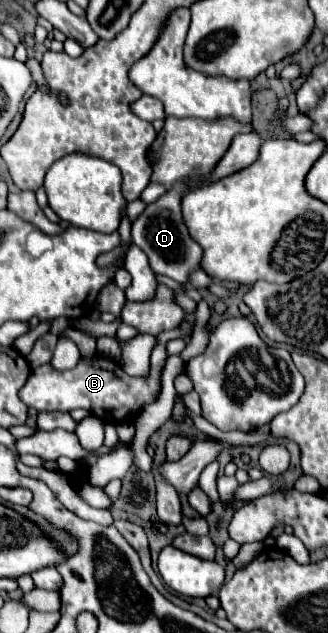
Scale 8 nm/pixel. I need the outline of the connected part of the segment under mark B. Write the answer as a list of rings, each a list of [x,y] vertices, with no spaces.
[[[180,328],[166,330],[156,336],[159,342],[152,350],[148,378],[130,378],[128,374],[124,374],[120,364],[116,364],[108,358],[102,358],[102,356],[94,356],[92,360],[82,358],[76,368],[64,370],[64,372],[56,372],[50,364],[36,368],[32,372],[32,376],[28,378],[26,386],[22,388],[20,398],[36,410],[70,412],[74,408],[84,408],[90,414],[100,416],[102,420],[120,420],[120,416],[124,418],[126,414],[134,414],[134,412],[130,412],[130,408],[136,408],[136,412],[138,412],[144,404],[150,404],[158,398],[160,374],[162,374],[162,368],[166,362],[167,341],[174,340],[174,338],[184,338],[184,336],[186,334]]]

